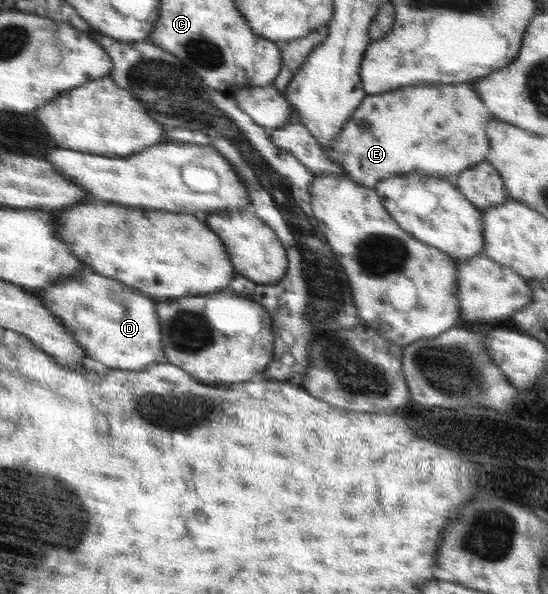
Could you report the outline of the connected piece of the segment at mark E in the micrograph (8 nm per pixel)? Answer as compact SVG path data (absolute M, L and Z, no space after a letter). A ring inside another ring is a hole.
M450 83L439 85L426 85L426 84L408 84L408 86L400 86L398 89L388 91L377 95L367 95L364 100L360 102L360 106L350 114L348 122L344 124L342 132L338 134L338 138L334 140L334 144L330 146L330 150L326 152L328 158L334 163L340 165L344 169L344 175L360 185L370 188L375 188L379 180L394 177L394 175L402 173L419 172L429 175L430 177L446 176L446 174L455 174L456 176L482 160L486 161L486 154L490 150L490 142L486 136L486 128L492 120L496 120L494 113L484 106L484 102L478 98L479 94L476 89L472 87L472 83Z

